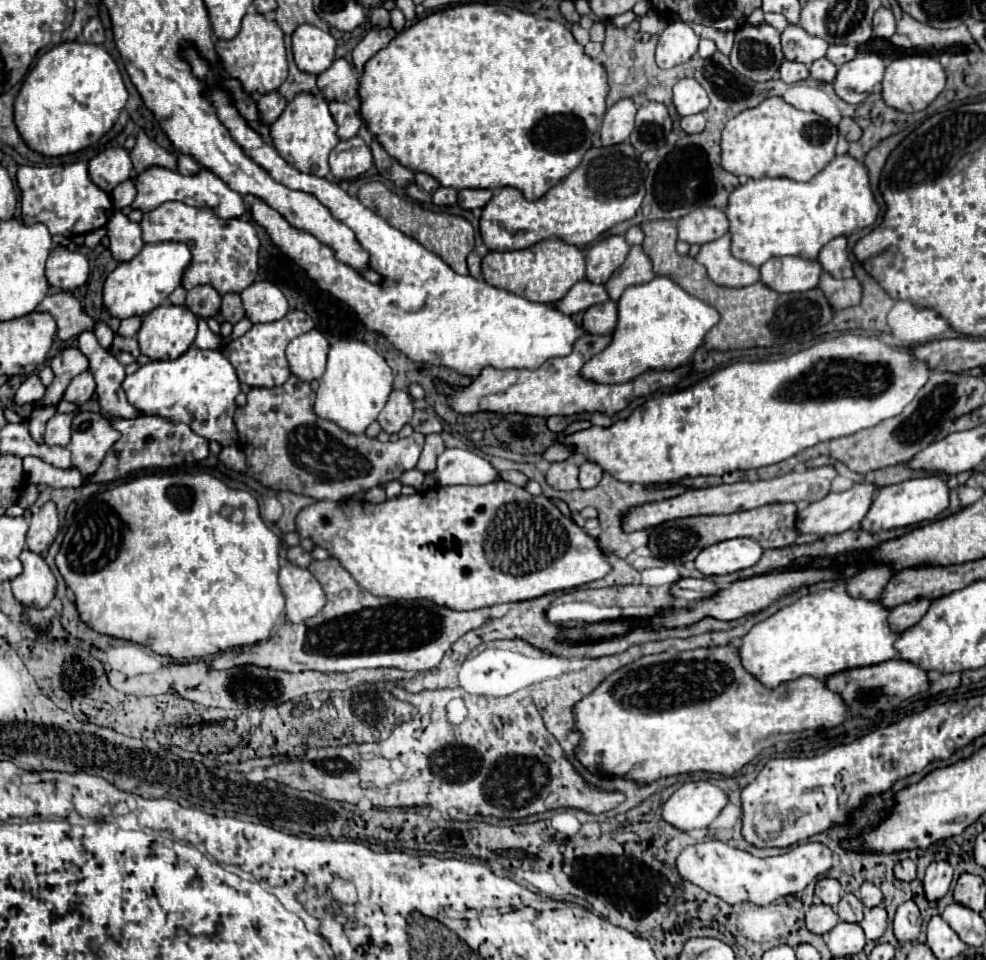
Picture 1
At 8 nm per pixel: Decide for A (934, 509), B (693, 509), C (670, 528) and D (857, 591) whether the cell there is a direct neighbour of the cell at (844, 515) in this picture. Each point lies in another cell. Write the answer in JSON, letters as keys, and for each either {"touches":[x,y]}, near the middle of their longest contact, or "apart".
{"A":{"touches":[869,508]},"B":{"touches":[818,499]},"C":{"touches":[795,521]},"D":"apart"}

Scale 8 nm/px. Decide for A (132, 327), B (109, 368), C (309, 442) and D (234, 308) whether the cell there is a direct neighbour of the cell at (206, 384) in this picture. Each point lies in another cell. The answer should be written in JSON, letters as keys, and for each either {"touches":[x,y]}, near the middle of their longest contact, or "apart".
{"A":"apart","B":{"touches":[126,396]},"C":{"touches":[235,426]},"D":"apart"}

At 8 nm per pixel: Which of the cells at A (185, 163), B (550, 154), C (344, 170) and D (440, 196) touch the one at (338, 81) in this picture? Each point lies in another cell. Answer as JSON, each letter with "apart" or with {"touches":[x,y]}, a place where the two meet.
{"A":"apart","B":{"touches":[358,85]},"C":"apart","D":"apart"}

